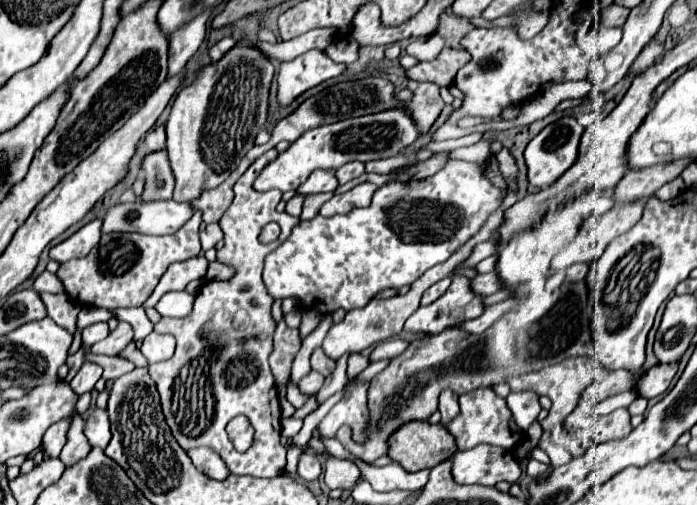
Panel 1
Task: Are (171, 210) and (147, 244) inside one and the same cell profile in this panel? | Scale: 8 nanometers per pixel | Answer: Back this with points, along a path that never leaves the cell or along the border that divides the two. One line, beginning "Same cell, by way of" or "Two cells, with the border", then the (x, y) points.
Two cells, with the border (102, 234), (116, 232), (139, 232), (156, 236), (173, 234), (176, 233), (194, 215), (194, 212)

